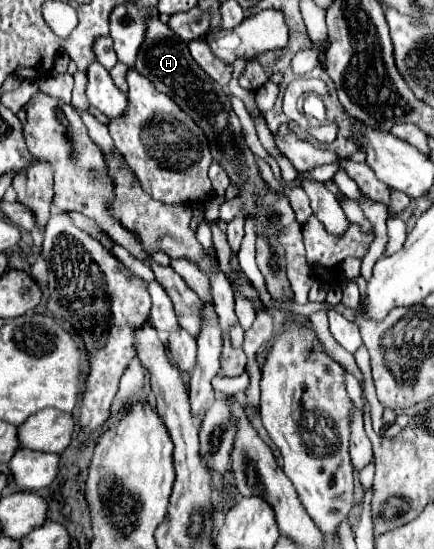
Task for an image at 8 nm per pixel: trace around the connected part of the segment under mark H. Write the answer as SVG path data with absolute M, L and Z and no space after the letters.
M156 19L148 21L146 41L140 47L138 61L136 61L134 69L140 75L148 77L156 85L156 89L160 89L162 93L172 97L180 105L180 109L184 109L184 113L194 117L194 121L204 129L204 133L208 133L208 141L212 145L214 161L218 161L228 171L230 181L240 187L240 197L236 197L232 201L224 201L220 205L220 221L232 221L234 215L240 209L244 209L246 217L250 217L250 215L256 217L256 235L258 235L258 239L256 239L256 263L258 263L258 269L262 271L262 275L266 279L268 293L278 301L282 301L284 297L292 297L292 289L290 289L290 283L286 279L284 249L274 241L274 237L286 225L290 225L294 221L294 211L292 211L286 197L276 201L276 205L272 205L270 203L272 193L270 191L264 193L264 181L258 173L256 155L244 143L244 137L242 137L242 131L240 131L240 121L238 121L236 113L232 113L232 105L230 105L230 99L226 97L224 89L216 81L212 81L192 61L192 57L188 53L188 45L184 41L180 41L168 29L168 25L164 25L162 21L156 21Z

